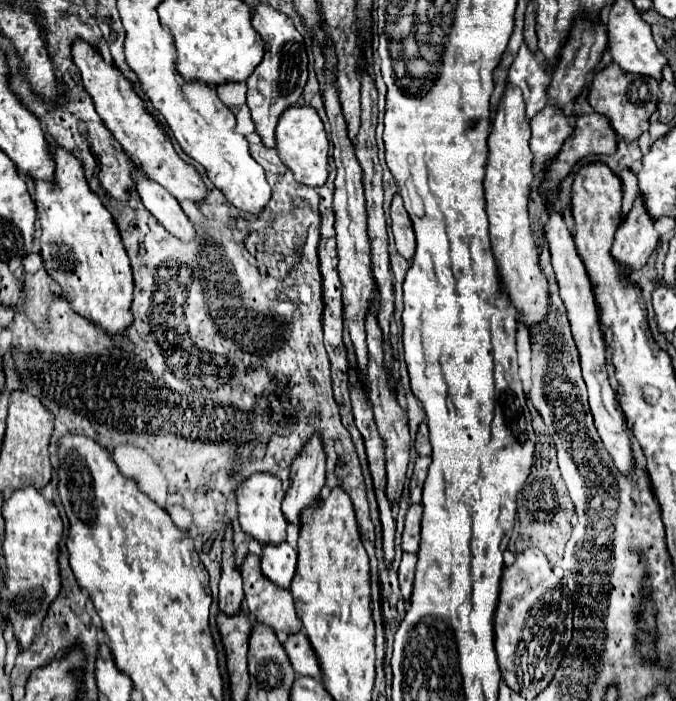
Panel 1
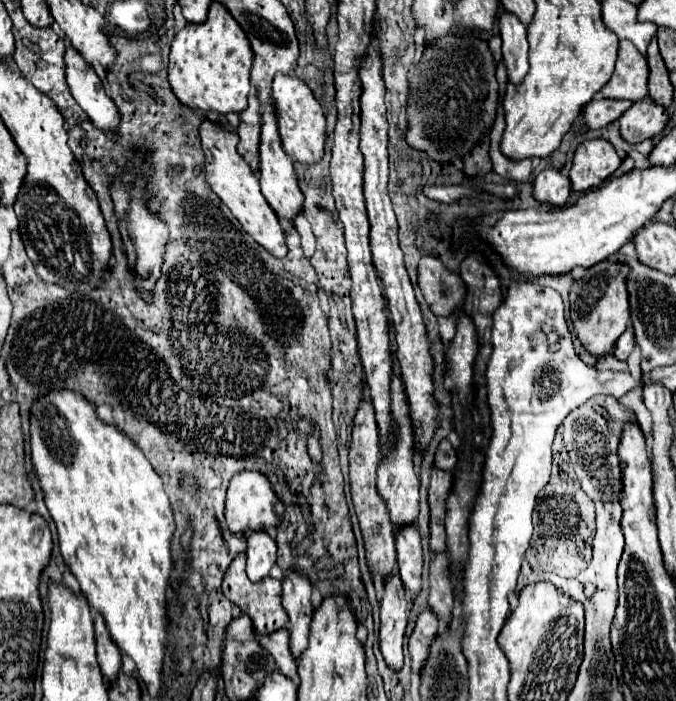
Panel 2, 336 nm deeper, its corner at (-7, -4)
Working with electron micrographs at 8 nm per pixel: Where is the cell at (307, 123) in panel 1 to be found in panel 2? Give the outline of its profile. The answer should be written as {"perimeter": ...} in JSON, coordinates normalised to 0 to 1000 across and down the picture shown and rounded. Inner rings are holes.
{"perimeter":[[[408,106],[405,120],[402,120],[402,143],[408,154],[408,168],[411,168],[411,191],[414,191],[417,211],[423,214],[423,220],[429,220],[435,228],[447,234],[470,231],[479,220],[482,168],[462,128],[441,108]]]}

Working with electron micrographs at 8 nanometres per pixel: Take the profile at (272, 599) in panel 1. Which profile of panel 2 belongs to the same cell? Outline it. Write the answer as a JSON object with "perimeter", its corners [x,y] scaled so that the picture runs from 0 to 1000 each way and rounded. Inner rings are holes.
{"perimeter":[[[352,790],[343,805],[337,807],[334,819],[331,819],[331,830],[328,830],[328,847],[343,859],[349,862],[361,876],[367,876],[373,882],[373,893],[376,893],[376,902],[379,904],[399,904],[405,899],[414,899],[426,890],[426,879],[423,879],[423,870],[417,867],[417,830],[414,827],[405,827],[399,822],[393,822],[391,827],[385,830],[370,830],[364,825],[364,790]]]}

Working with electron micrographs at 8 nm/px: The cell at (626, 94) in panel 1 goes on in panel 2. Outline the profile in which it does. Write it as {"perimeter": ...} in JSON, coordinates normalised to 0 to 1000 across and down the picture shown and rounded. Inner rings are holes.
{"perimeter":[[[917,57],[911,100],[891,126],[891,137],[908,143],[935,143],[935,146],[950,143],[959,137],[956,111],[959,111],[956,83],[944,71],[938,71],[935,60]]]}

